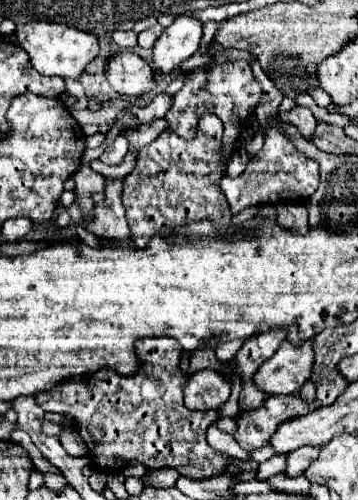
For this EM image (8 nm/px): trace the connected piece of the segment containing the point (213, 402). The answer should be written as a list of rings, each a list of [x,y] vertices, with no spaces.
[[[201,369],[189,375],[185,387],[185,407],[195,411],[221,409],[229,399],[231,387],[221,373],[213,369]]]

